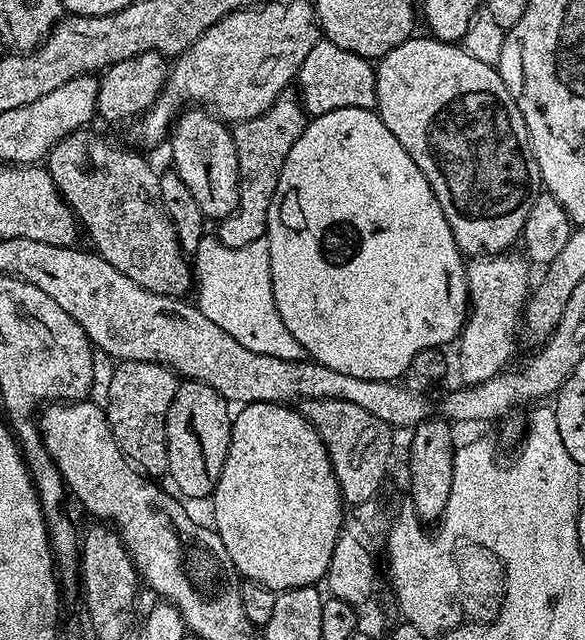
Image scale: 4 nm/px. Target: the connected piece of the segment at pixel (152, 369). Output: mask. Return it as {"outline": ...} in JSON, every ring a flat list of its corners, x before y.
{"outline":[[121,361,114,367,117,368,109,379,109,392,103,398,111,433,130,463,146,476,157,479,157,476,164,476,169,469,167,413,171,409,171,401,175,401,178,376,162,363]]}

